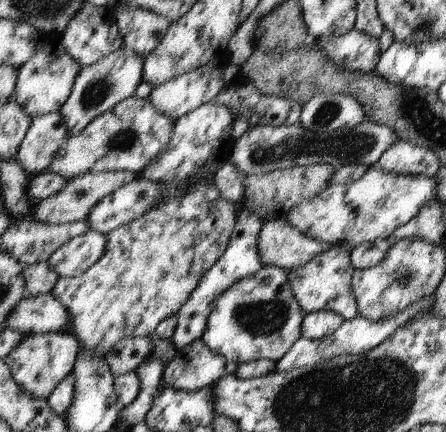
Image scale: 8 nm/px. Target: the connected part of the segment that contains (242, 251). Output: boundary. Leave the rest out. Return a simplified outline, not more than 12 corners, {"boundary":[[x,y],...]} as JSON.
{"boundary":[[237,212],[224,254],[176,314],[176,350],[202,339],[219,296],[264,266],[262,216]]}

